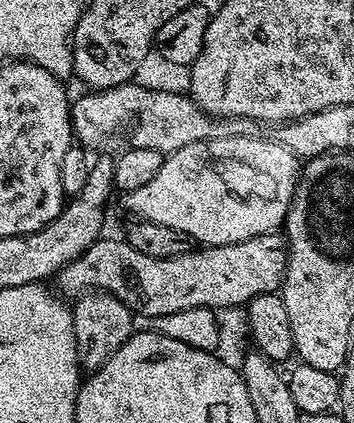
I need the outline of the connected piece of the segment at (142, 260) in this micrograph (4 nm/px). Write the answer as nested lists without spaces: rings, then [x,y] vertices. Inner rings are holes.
[[[279,232],[253,236],[237,244],[191,248],[185,254],[168,258],[145,256],[145,252],[137,252],[122,237],[107,237],[99,237],[81,256],[67,263],[59,271],[57,283],[64,290],[62,293],[70,296],[104,290],[117,296],[140,319],[169,316],[202,306],[216,312],[230,306],[242,307],[257,296],[276,293],[287,273],[287,240]]]

